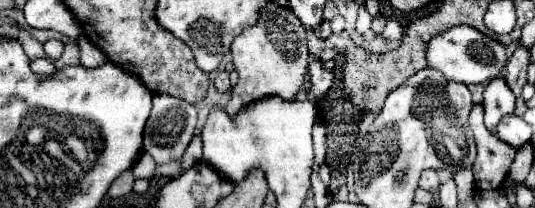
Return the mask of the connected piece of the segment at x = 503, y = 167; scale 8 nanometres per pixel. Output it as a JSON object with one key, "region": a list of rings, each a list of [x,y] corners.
{"region":[[[480,103],[472,107],[468,123],[470,123],[470,129],[474,131],[476,149],[478,149],[478,155],[474,161],[476,187],[478,189],[498,189],[508,175],[516,149],[504,143],[502,139],[498,139],[498,135],[490,133],[484,127],[484,107]]]}

